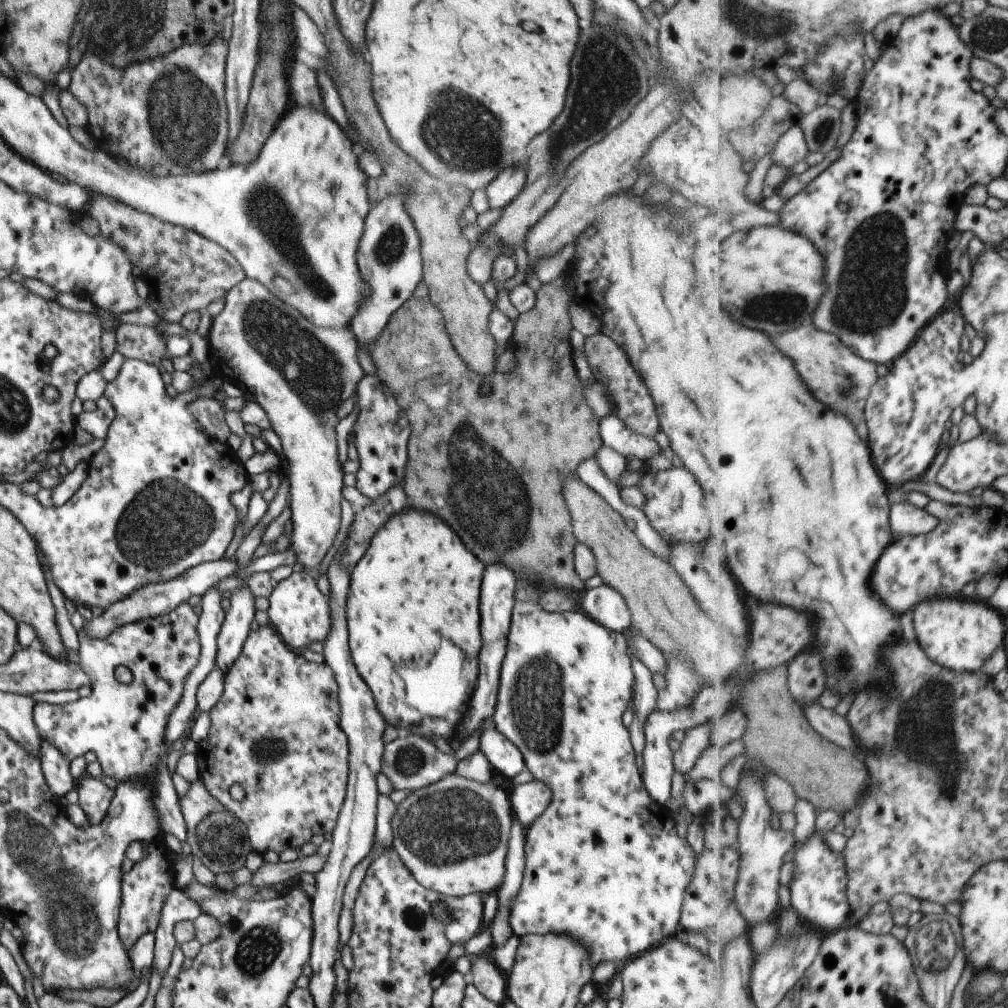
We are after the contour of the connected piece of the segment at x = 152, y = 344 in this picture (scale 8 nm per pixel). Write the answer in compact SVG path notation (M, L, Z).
M127 324L115 330L117 351L126 359L136 359L161 368L162 358L169 355L167 336L152 327Z

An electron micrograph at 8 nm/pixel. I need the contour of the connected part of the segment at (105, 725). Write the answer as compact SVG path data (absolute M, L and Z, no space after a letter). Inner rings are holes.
M184 600L168 614L126 623L104 638L92 638L88 632L84 632L83 628L78 630L79 665L92 680L91 694L80 697L76 702L69 702L61 706L39 702L34 704L33 714L41 738L54 744L70 763L76 756L84 756L86 752L94 751L97 761L102 767L102 772L104 772L104 777L109 776L117 782L130 782L130 780L138 782L140 780L142 784L150 784L150 788L154 788L154 808L160 816L162 836L170 833L181 842L187 838L187 826L182 810L180 810L177 789L166 764L169 745L166 744L164 732L166 732L170 714L174 712L176 704L182 700L184 684L186 684L190 672L196 668L198 658L202 654L197 632L198 621L199 616L194 613L190 602ZM118 666L126 666L130 670L132 682L123 684L115 678L114 672Z

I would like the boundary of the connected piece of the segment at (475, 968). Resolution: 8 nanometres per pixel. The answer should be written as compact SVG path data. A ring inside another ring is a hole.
M488 951L474 954L471 961L469 982L489 1001L502 1004L507 1000L507 978L496 968Z

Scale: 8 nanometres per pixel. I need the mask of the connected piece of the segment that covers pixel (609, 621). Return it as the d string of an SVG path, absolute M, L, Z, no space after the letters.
M612 586L586 589L582 596L583 611L606 628L621 632L631 626L631 614L624 597Z

